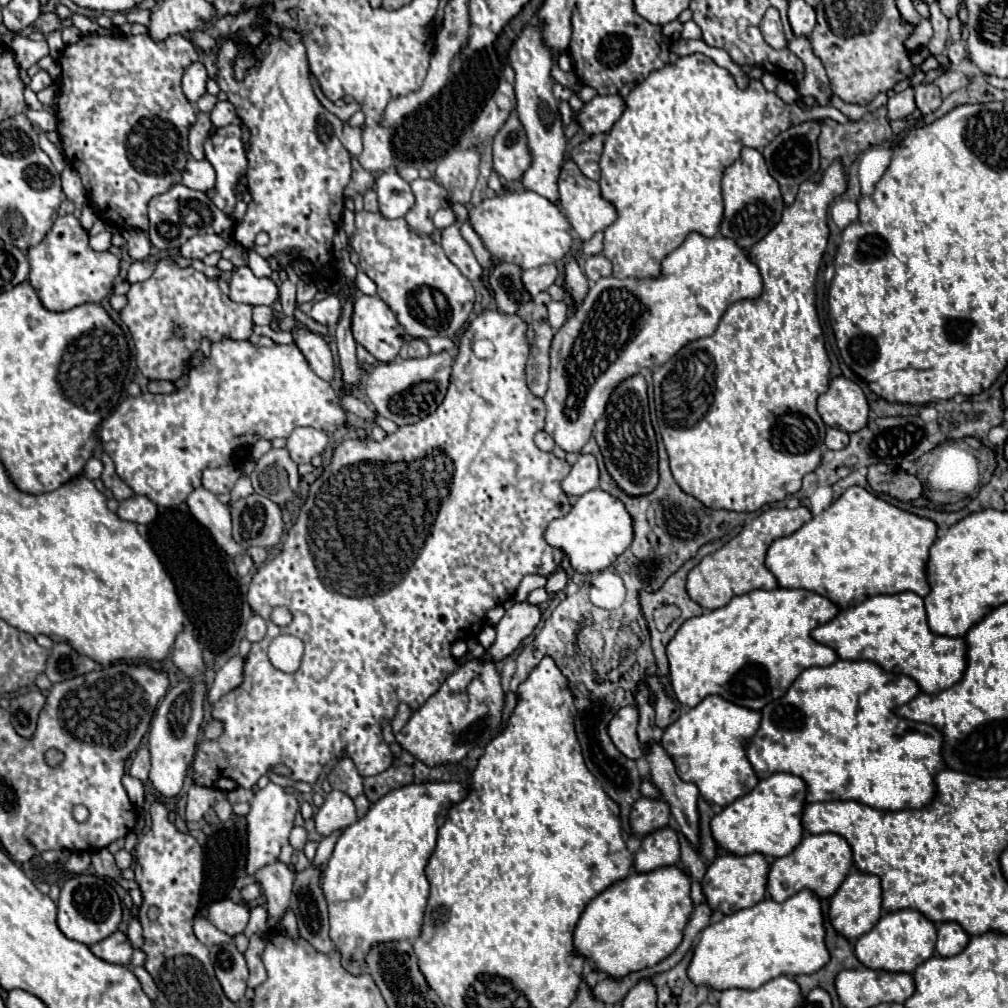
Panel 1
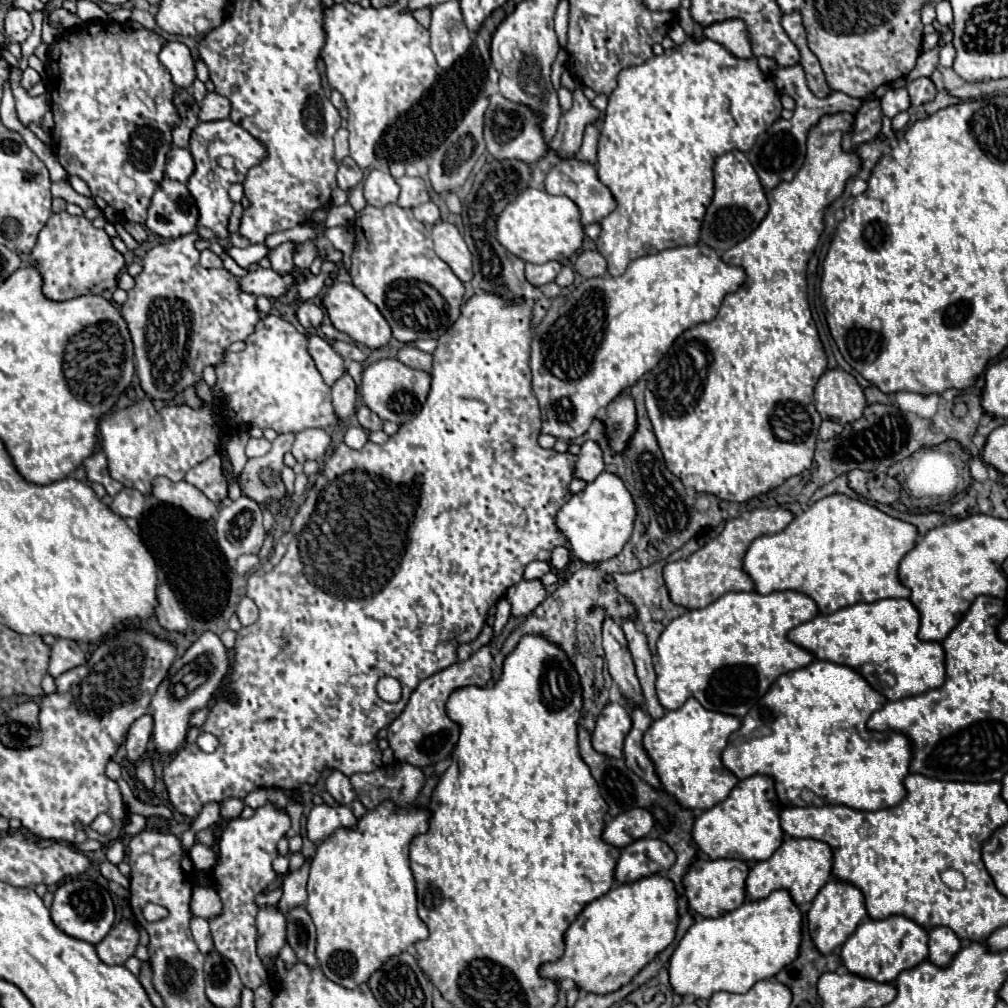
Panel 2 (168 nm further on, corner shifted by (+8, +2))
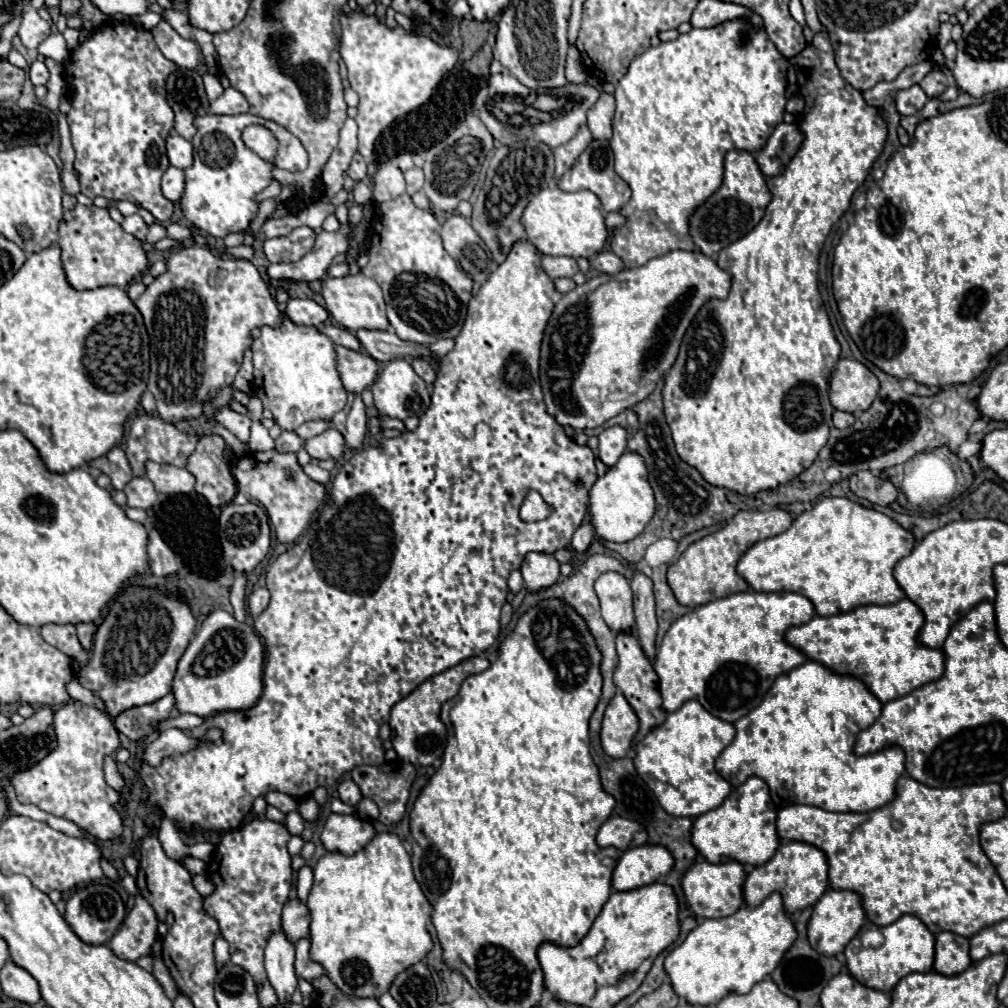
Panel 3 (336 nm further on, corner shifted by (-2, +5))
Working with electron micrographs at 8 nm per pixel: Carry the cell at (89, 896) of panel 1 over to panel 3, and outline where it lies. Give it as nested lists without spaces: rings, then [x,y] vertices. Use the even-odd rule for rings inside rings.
[[[88,883],[86,887],[78,889],[68,901],[66,901],[66,923],[72,927],[72,931],[90,945],[102,945],[112,939],[112,935],[118,931],[126,917],[126,909],[122,903],[122,897],[114,891],[114,887],[104,883]]]

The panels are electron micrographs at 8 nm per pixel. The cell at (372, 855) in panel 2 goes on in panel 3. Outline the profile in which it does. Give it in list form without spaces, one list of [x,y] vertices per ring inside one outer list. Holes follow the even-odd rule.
[[[376,833],[372,841],[354,855],[344,855],[340,851],[322,855],[314,867],[314,885],[306,905],[312,913],[310,957],[326,969],[328,977],[348,997],[380,997],[388,991],[398,973],[418,963],[432,949],[432,937],[426,929],[432,905],[416,881],[412,873],[412,857],[396,833]]]

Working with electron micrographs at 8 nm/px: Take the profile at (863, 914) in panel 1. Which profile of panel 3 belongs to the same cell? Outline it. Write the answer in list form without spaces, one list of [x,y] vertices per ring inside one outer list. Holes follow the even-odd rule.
[[[830,887],[814,905],[814,911],[808,923],[808,941],[818,953],[824,953],[828,957],[836,955],[844,951],[844,947],[852,941],[852,937],[862,929],[864,919],[866,919],[866,911],[862,907],[862,897],[858,893]]]

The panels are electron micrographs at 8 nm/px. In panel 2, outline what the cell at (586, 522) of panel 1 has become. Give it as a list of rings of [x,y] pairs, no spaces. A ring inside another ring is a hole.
[[[606,470],[582,492],[574,494],[558,512],[558,528],[566,534],[572,552],[586,564],[618,556],[632,536],[634,520],[636,506],[632,494],[620,476]]]

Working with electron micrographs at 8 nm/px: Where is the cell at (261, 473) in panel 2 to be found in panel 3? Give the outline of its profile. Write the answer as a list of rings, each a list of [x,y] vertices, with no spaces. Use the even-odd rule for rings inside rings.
[[[308,421],[308,423],[304,423],[304,425],[300,425],[294,433],[300,437],[300,439],[310,439],[310,437],[314,437],[314,435],[318,435],[318,433],[322,433],[324,429],[328,429],[330,427],[330,423],[326,423],[326,421]]]

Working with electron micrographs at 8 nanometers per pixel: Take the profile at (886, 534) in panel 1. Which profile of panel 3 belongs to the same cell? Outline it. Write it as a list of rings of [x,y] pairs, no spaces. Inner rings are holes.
[[[824,497],[810,511],[798,515],[792,527],[776,537],[754,543],[738,561],[738,573],[752,585],[754,591],[796,591],[814,603],[818,615],[846,613],[860,605],[888,605],[902,601],[906,593],[894,579],[896,563],[914,549],[916,539],[908,529],[896,525],[888,515],[862,507],[848,497]]]

